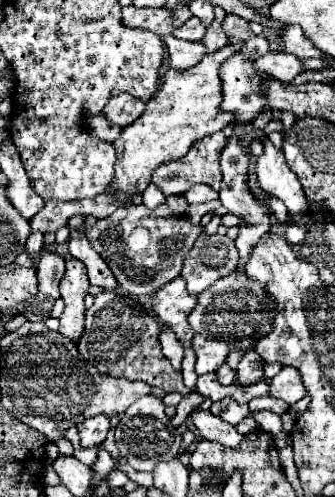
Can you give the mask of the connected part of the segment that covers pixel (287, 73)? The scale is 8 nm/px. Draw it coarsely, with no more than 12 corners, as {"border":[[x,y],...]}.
{"border":[[268,52],[254,68],[290,82],[304,66],[296,56]]}

